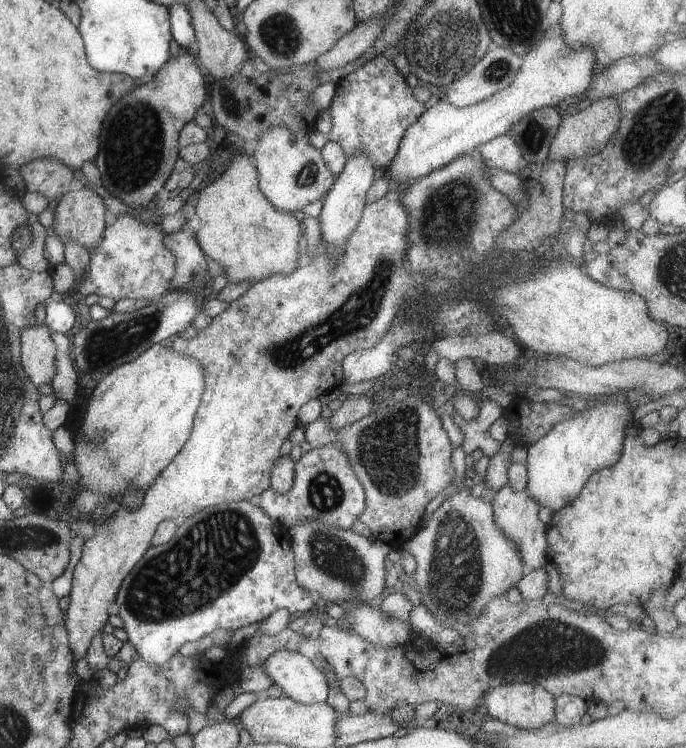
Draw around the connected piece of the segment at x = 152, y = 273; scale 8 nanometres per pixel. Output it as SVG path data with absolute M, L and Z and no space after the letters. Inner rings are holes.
M120 214L113 217L113 219L114 221L103 229L96 248L89 251L87 272L77 281L73 292L83 295L97 294L99 297L108 296L114 301L120 298L134 298L137 300L137 298L155 298L155 296L159 296L167 289L167 283L170 283L175 268L175 257L165 248L163 242L164 234L161 234L152 224L139 223L130 215Z

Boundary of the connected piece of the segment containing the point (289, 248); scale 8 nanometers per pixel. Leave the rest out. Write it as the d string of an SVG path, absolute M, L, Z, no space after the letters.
M237 154L225 171L208 186L200 190L195 201L194 214L197 218L196 241L207 259L215 260L220 266L227 283L247 281L250 285L270 276L291 274L297 268L300 222L287 211L275 208L258 187L258 177L253 158Z

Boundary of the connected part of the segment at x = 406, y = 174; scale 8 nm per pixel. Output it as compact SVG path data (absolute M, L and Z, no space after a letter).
M558 22L550 25L549 30L521 57L519 70L505 88L478 103L464 107L454 107L437 94L426 105L423 114L406 128L393 158L383 172L391 184L405 185L413 182L463 155L469 148L476 148L507 133L511 126L532 110L557 107L563 100L575 99L585 92L590 83L593 57L588 45L577 49L570 47L563 40Z

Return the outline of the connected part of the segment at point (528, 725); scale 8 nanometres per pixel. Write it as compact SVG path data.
M505 683L495 685L484 692L481 698L487 716L520 729L538 729L554 720L554 696L539 685L531 683Z

